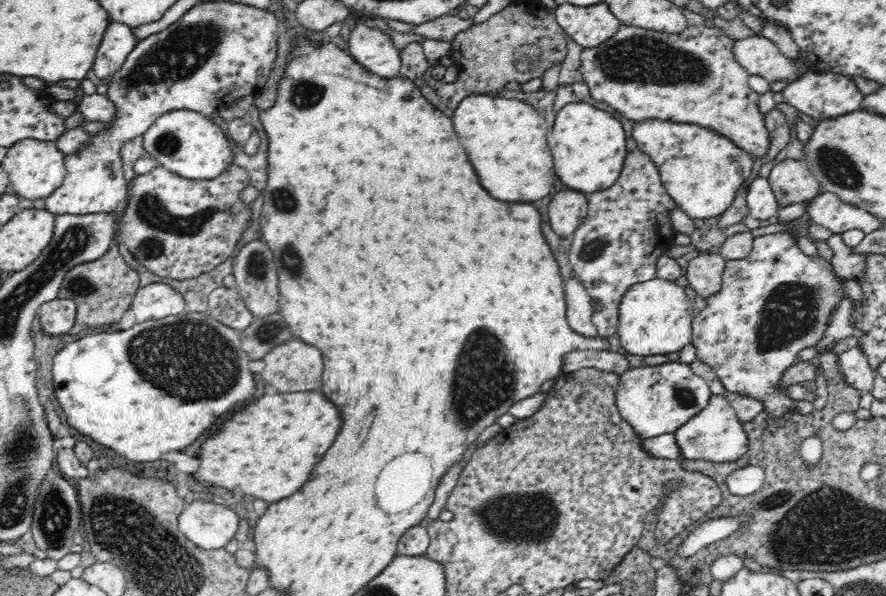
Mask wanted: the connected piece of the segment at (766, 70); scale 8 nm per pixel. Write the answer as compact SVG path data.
M756 35L740 40L733 40L732 54L734 60L746 69L751 75L756 74L763 76L766 80L792 80L796 74L796 59L786 58L778 48L775 41L770 40L767 36Z

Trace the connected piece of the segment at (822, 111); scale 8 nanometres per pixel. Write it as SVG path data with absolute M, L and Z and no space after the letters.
M806 72L799 79L794 80L788 85L782 93L785 101L794 106L802 114L814 118L821 122L822 120L836 120L846 114L852 114L860 108L860 92L856 86L852 86L848 76L836 73L822 73L820 76L814 72Z

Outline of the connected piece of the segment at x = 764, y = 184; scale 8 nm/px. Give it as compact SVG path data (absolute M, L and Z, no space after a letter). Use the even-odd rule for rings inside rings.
M754 178L750 185L746 186L744 193L749 214L754 218L766 220L779 210L768 178Z

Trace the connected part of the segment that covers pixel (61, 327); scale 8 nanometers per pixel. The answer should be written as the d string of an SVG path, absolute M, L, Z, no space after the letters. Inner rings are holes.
M58 299L40 306L40 321L43 329L54 336L64 336L72 332L77 324L78 304L74 300Z

